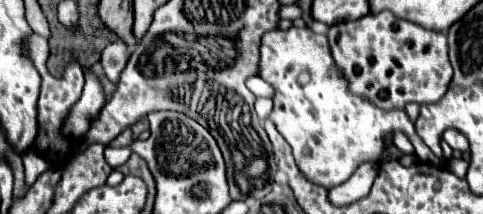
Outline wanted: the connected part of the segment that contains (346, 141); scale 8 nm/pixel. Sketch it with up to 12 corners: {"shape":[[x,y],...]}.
{"shape":[[263,36],[269,120],[301,174],[327,190],[405,132],[403,110],[349,94],[327,36]]}

